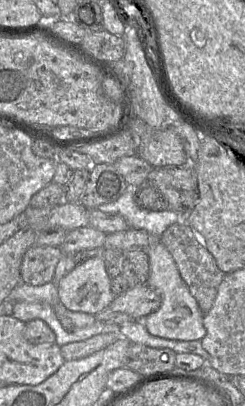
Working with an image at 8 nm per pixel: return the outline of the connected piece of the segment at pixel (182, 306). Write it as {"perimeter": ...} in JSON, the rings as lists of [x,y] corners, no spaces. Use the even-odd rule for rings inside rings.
{"perimeter":[[[160,241],[149,246],[146,251],[150,266],[147,284],[162,299],[161,306],[143,320],[148,332],[153,336],[169,340],[200,341],[206,334],[203,325],[203,313],[187,285],[182,280],[171,254]]]}

